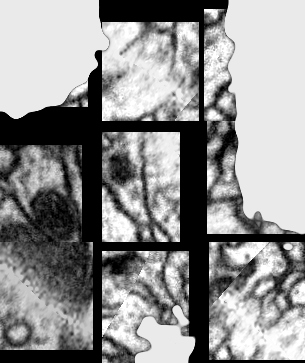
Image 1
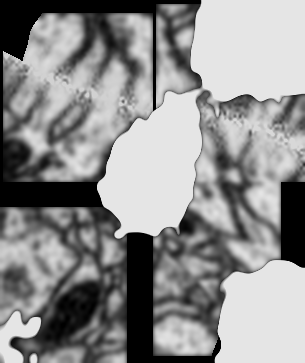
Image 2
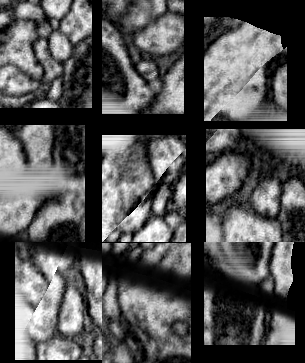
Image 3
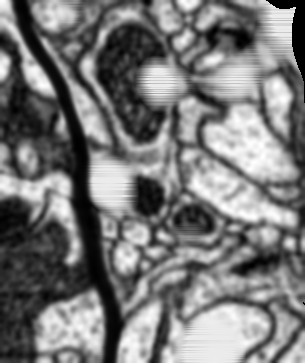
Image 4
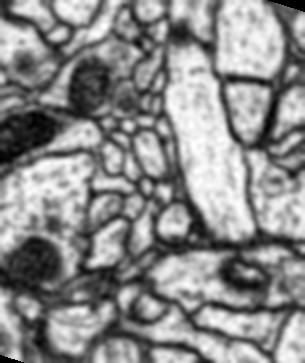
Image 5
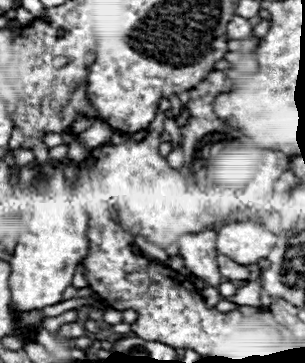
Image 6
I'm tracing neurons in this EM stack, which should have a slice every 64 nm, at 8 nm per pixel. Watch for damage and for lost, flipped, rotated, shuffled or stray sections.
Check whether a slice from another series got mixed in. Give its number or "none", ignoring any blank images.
6

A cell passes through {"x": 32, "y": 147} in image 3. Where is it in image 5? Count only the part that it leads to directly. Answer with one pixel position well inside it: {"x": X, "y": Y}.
{"x": 249, "y": 102}

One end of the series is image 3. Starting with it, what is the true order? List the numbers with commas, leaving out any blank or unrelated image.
3, 4, 1, 2, 5

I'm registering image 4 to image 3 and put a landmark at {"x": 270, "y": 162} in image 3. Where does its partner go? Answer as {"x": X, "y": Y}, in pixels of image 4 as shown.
{"x": 25, "y": 139}

